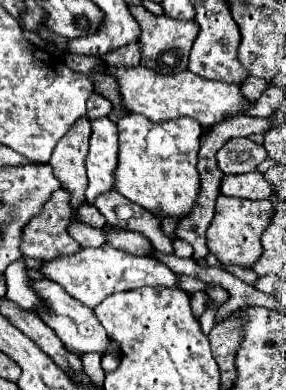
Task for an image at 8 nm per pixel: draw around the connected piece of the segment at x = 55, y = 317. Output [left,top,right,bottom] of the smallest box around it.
[33,280,109,352]

